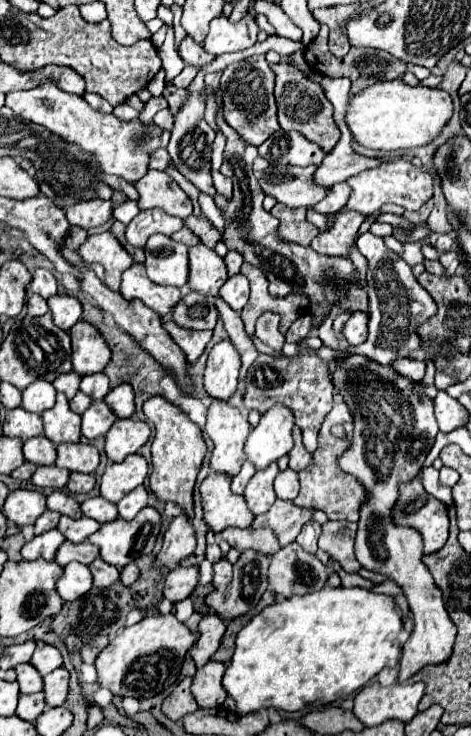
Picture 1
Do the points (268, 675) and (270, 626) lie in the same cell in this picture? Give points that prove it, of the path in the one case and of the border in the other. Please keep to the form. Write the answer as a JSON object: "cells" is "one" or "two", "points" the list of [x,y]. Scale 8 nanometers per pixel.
{"cells":"one","points":[[262,651]]}

